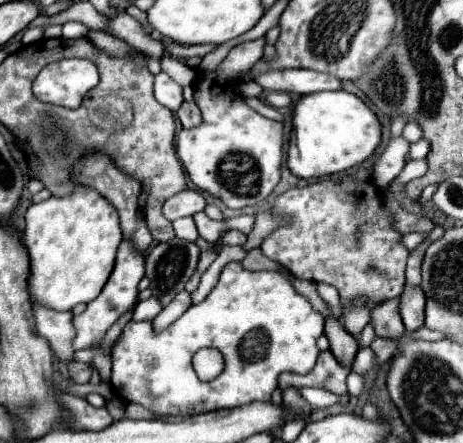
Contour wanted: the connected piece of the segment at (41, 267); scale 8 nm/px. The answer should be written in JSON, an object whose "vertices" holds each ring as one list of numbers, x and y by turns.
{"vertices":[[89,185,75,187,73,193,65,197,49,197,43,203,31,205,25,213,25,245,29,249,31,259,31,275,29,275,29,295,33,301,43,301,49,309,55,311,71,311,77,303,89,303,93,301,103,285,107,283,113,265,115,265,115,253,119,243,123,241,121,227,119,227,119,215,117,209,107,201,103,195,95,193]]}

